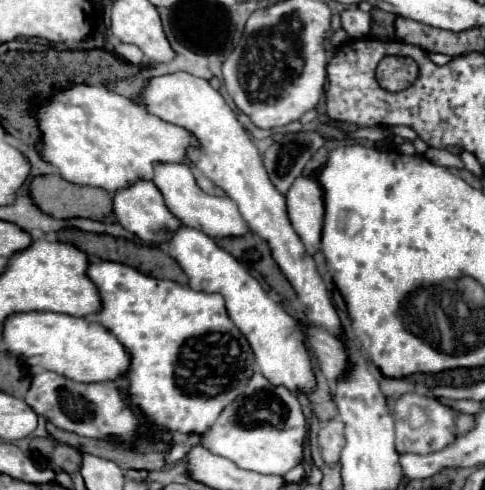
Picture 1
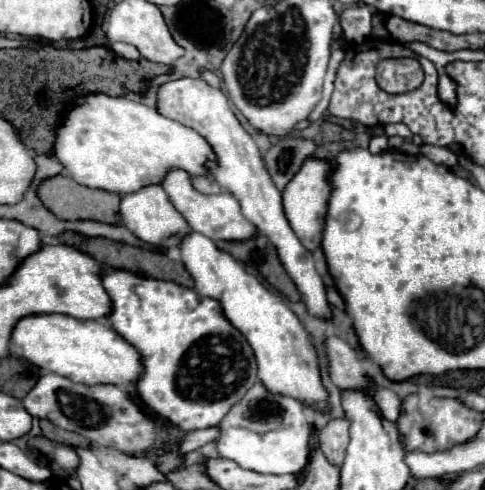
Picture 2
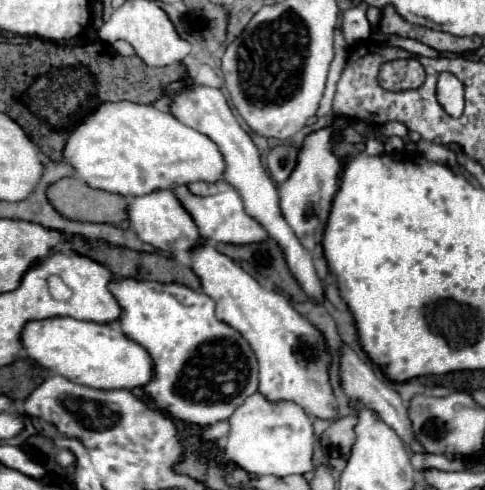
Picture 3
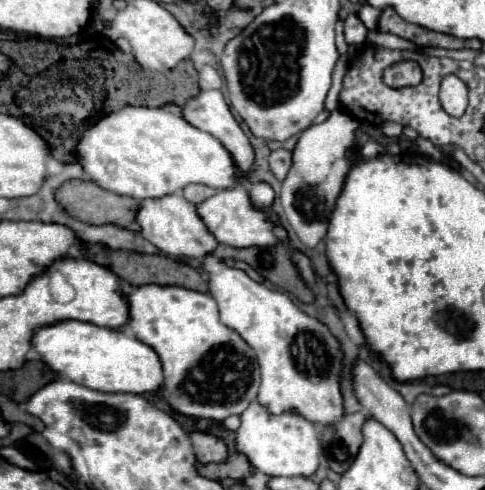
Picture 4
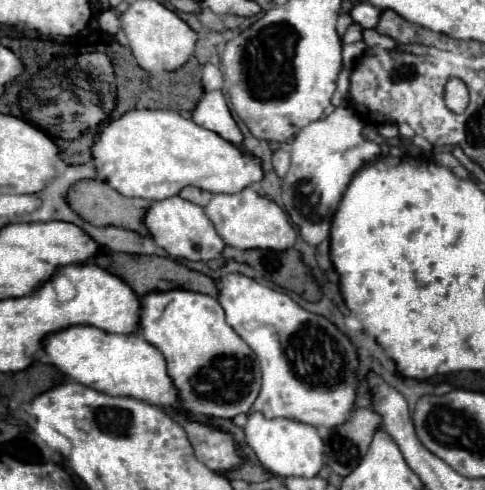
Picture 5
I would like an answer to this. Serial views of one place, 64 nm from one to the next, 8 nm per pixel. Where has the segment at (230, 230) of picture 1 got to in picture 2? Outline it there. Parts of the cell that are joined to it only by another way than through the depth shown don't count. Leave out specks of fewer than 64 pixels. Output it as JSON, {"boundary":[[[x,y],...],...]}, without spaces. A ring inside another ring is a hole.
{"boundary":[[[170,168],[160,186],[164,188],[164,192],[168,192],[168,198],[172,200],[174,208],[184,216],[184,220],[188,220],[188,226],[194,232],[208,236],[210,240],[248,240],[254,234],[258,234],[258,230],[242,216],[238,200],[230,192],[222,192],[218,196],[206,196],[192,186],[190,174],[180,168]]]}

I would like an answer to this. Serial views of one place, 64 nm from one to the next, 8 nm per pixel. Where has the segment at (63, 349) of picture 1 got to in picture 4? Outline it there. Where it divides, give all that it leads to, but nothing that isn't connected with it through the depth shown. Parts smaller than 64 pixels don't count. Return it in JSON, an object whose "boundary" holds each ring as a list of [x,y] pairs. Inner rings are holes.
{"boundary":[[[62,320],[34,330],[28,360],[48,364],[60,376],[100,392],[144,394],[162,386],[162,364],[158,354],[142,344],[126,326],[112,330],[80,320]]]}

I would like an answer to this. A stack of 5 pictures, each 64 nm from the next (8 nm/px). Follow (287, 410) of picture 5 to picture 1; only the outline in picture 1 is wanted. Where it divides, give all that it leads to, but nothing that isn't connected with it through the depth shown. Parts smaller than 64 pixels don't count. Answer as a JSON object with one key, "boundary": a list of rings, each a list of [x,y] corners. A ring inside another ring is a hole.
{"boundary":[[[180,224],[180,228],[168,240],[168,248],[172,258],[180,264],[184,274],[188,276],[188,284],[192,290],[202,292],[218,292],[226,300],[226,310],[238,330],[250,342],[256,364],[260,372],[274,384],[286,386],[288,390],[296,392],[310,392],[314,390],[314,372],[310,368],[310,358],[306,346],[302,342],[302,334],[296,328],[296,320],[280,308],[276,300],[272,300],[258,280],[250,274],[247,266],[230,256],[226,250],[216,246],[216,242],[196,228],[188,228]]]}

